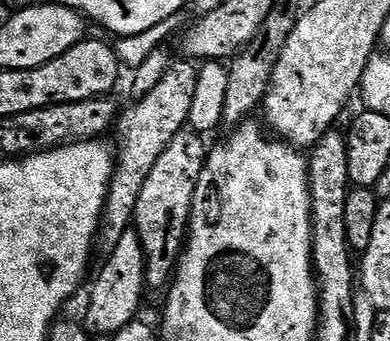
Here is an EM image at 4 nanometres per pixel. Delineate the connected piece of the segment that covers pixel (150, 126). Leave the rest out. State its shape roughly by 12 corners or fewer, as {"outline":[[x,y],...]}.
{"outline":[[173,60],[119,114],[116,171],[98,234],[110,251],[142,183],[188,125],[198,69]]}

